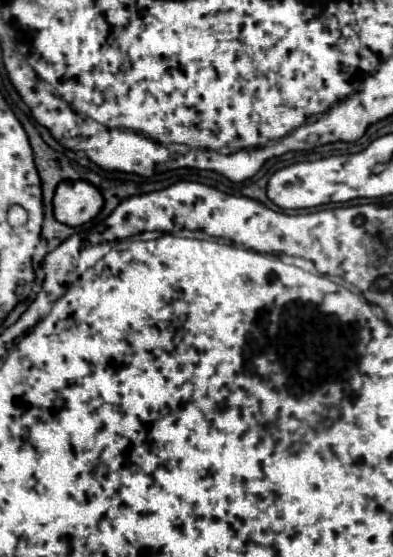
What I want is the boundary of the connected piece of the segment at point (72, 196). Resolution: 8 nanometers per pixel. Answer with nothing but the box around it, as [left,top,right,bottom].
[54,180,102,226]

